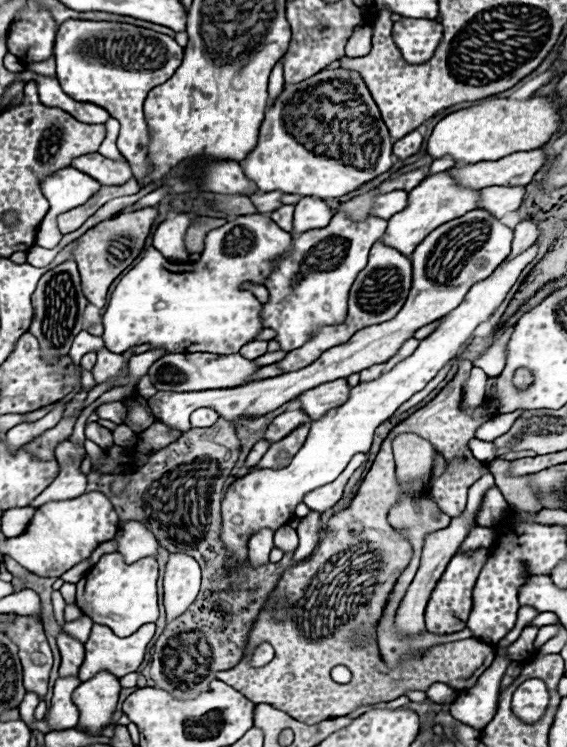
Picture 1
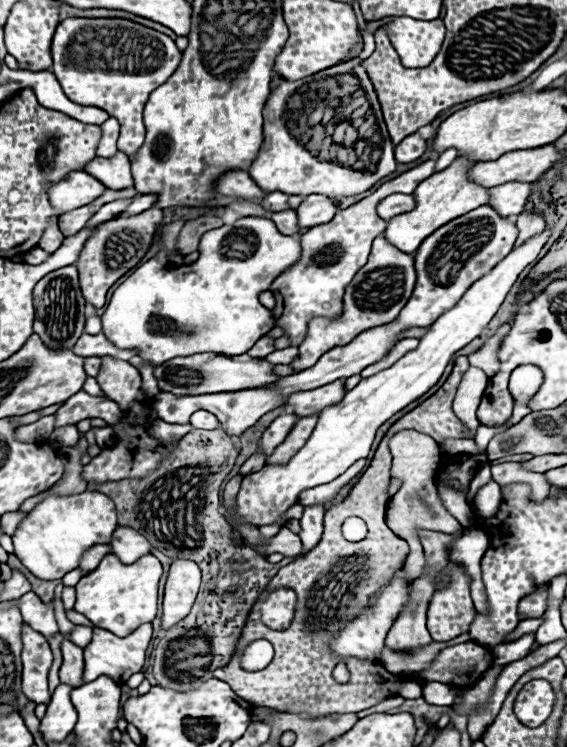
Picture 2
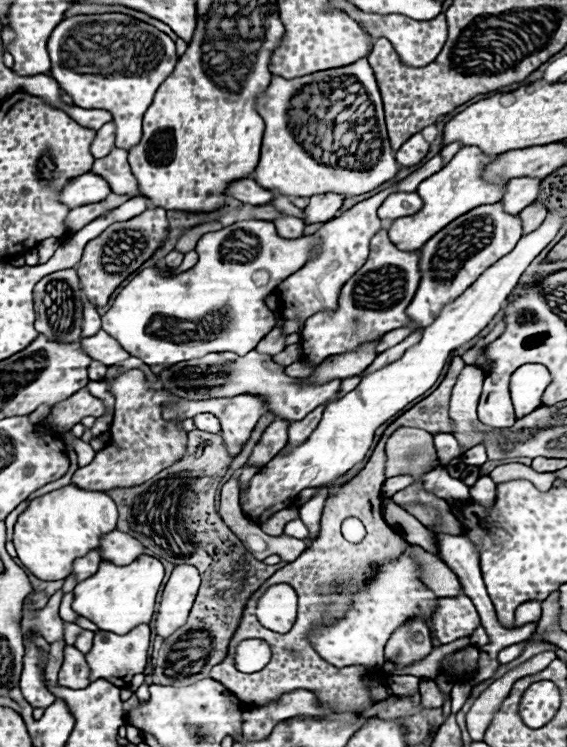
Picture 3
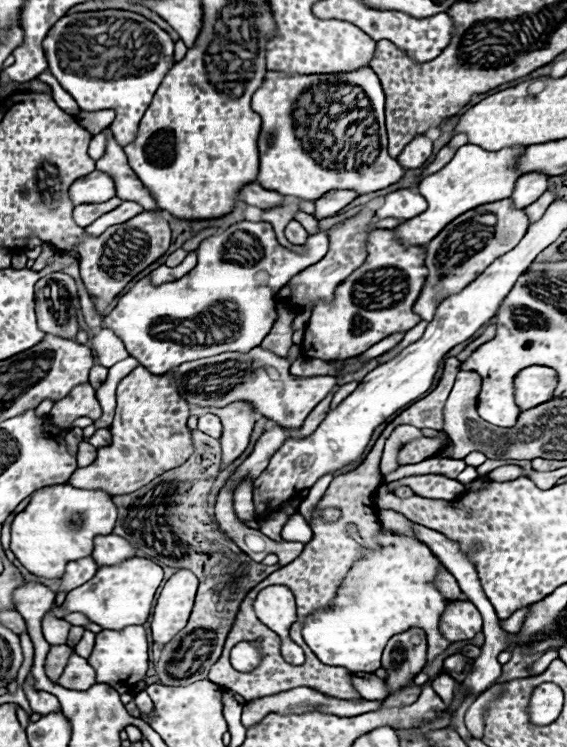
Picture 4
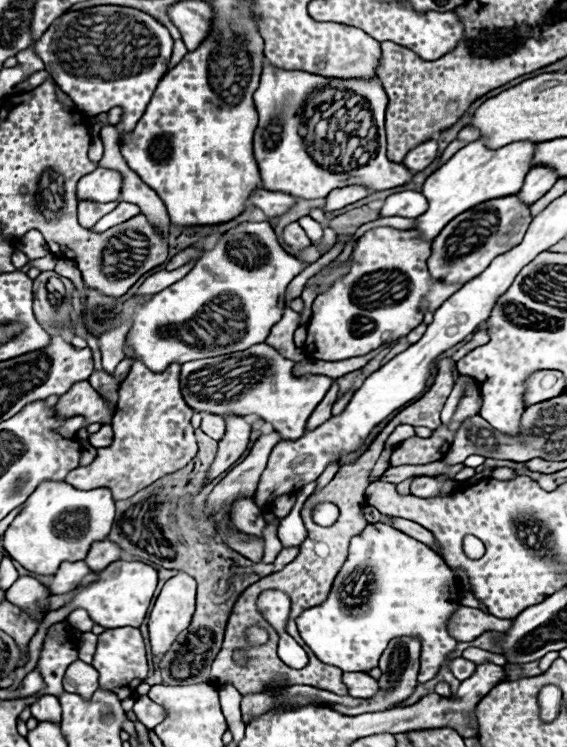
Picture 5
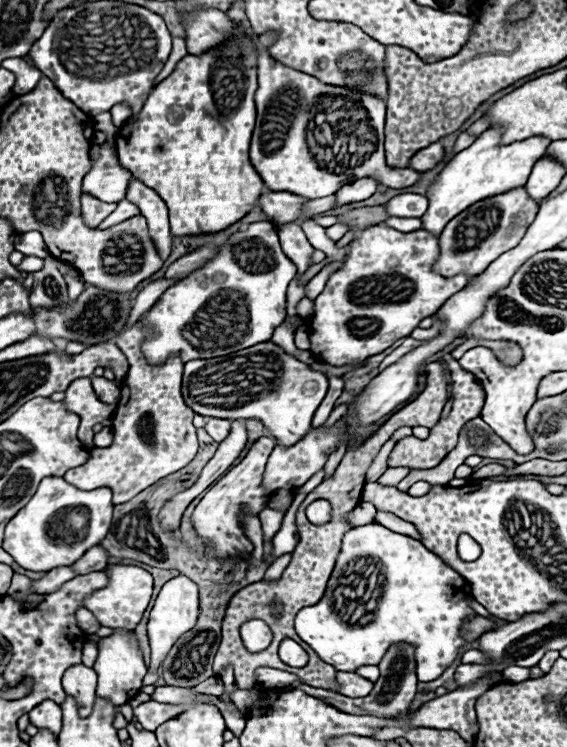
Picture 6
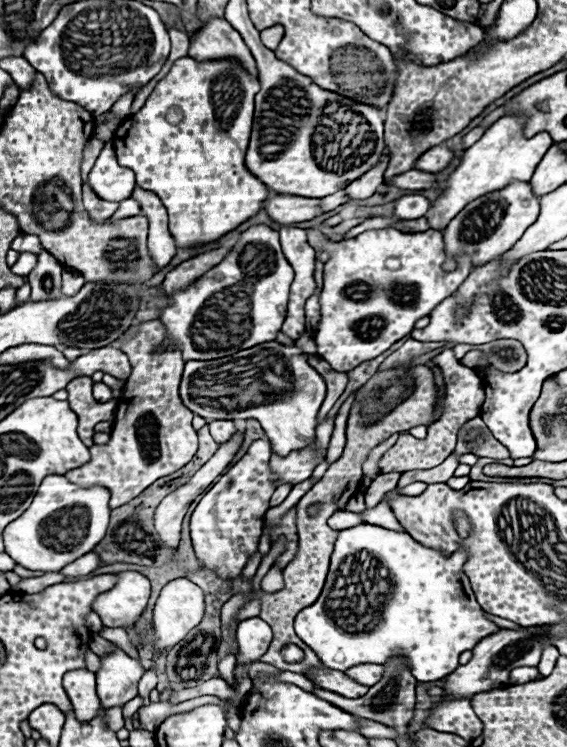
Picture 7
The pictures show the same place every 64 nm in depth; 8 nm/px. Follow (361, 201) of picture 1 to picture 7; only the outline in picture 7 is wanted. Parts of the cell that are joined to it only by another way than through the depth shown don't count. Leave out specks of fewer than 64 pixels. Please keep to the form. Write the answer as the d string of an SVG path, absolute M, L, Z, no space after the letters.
M408 194L398 200L394 200L394 216L402 220L414 220L422 218L430 208L430 200L420 194Z

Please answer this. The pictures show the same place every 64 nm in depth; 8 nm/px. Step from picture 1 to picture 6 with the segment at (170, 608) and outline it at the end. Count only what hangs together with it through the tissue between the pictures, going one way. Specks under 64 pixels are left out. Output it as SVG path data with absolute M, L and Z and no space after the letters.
M184 574L168 580L162 586L162 590L160 590L156 602L154 602L154 608L152 608L150 620L148 620L152 666L154 664L156 664L156 668L160 666L160 662L166 658L166 654L170 652L170 648L174 646L178 636L182 636L182 632L188 632L194 626L196 618L198 618L198 586Z

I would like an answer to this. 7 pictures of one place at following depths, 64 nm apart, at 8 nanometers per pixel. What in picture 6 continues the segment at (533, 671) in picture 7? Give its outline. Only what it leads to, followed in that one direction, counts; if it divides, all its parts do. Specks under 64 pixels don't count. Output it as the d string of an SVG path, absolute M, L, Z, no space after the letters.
M510 665L503 671L504 682L522 682L530 678L530 670L516 665Z

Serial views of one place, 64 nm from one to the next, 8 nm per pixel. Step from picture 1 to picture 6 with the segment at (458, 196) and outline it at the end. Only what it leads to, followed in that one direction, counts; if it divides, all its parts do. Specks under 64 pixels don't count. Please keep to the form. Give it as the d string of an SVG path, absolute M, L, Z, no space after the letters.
M498 128L486 130L482 136L478 136L474 140L472 146L458 152L444 166L444 170L436 176L436 180L428 186L426 198L430 200L430 206L428 206L426 214L420 218L422 228L426 232L438 236L442 232L442 228L454 216L458 216L462 210L470 208L478 200L498 196L498 194L504 194L512 188L524 186L528 176L530 176L532 166L542 158L542 152L546 150L546 144L550 144L550 140L540 138L540 136L526 138L526 140L514 142L514 144L498 144L498 140L500 140L500 130Z

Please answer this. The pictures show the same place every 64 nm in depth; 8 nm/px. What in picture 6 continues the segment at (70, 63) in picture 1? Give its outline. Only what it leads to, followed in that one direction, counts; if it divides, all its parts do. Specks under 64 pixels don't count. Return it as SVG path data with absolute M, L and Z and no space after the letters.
M86 2L58 12L58 16L54 16L54 20L48 24L44 34L34 42L28 54L34 60L36 68L42 70L42 74L54 82L62 96L74 102L82 112L94 116L100 112L108 112L114 104L126 102L132 110L128 122L134 122L154 88L156 76L168 60L170 48L172 36L158 14L136 4Z

